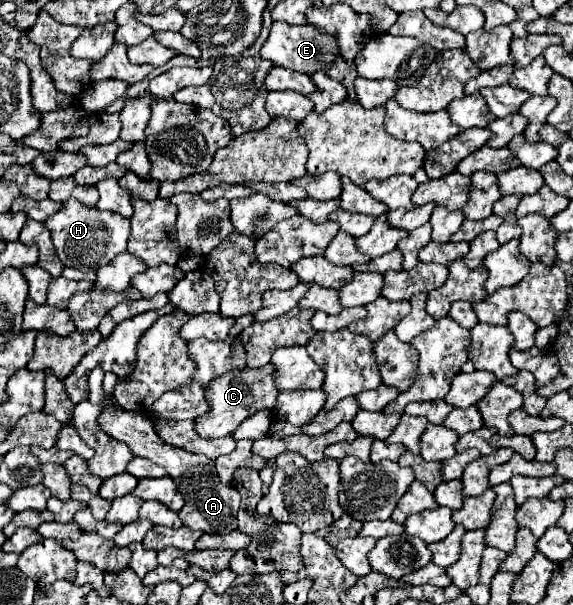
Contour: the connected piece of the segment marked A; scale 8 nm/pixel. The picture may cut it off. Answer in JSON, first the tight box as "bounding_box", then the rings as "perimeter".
{"bounding_box":[99,409,241,535],"perimeter":[[[117,409],[111,413],[101,413],[99,425],[113,439],[125,441],[135,457],[147,457],[149,461],[161,465],[167,471],[167,475],[177,483],[179,493],[183,493],[183,499],[185,499],[185,505],[179,511],[179,517],[185,527],[201,529],[211,535],[227,535],[233,529],[237,529],[237,511],[239,511],[239,503],[241,503],[241,493],[233,485],[221,483],[221,479],[215,473],[213,459],[163,443],[163,439],[155,433],[153,421],[137,411]]]}

